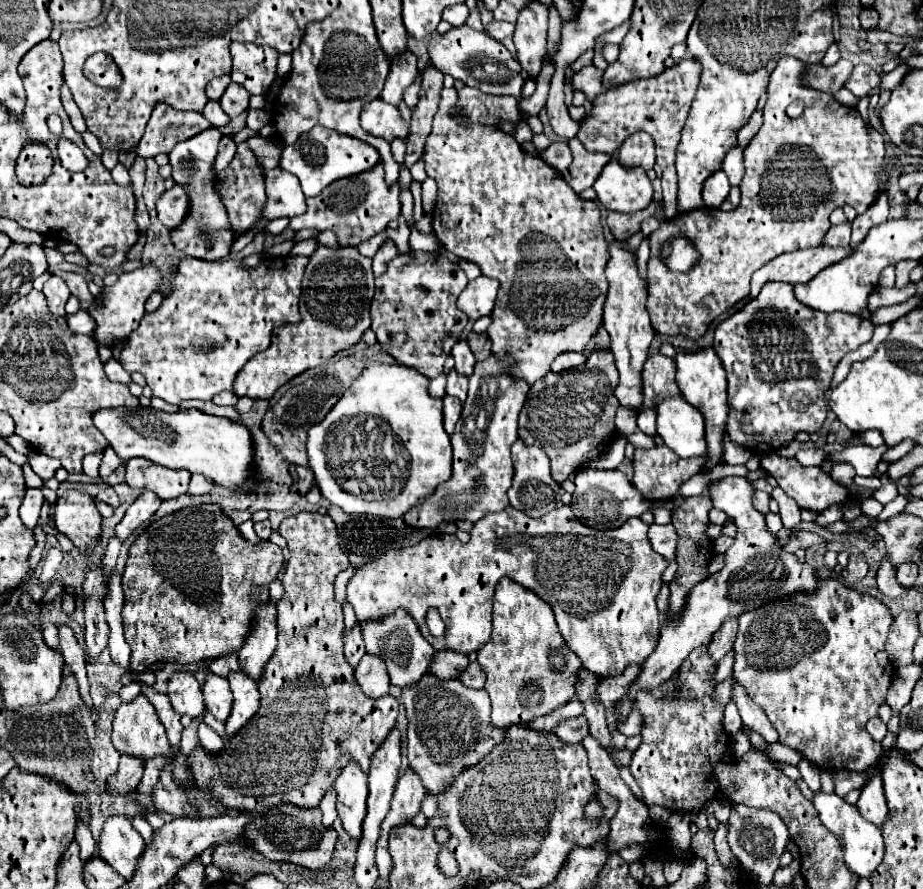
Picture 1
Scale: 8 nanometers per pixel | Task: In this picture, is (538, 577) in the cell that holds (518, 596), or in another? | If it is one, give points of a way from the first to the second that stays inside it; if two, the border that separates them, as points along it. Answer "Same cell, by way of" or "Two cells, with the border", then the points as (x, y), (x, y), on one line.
Two cells, with the border (493, 597), (495, 587), (502, 578), (512, 579), (515, 583), (519, 583), (525, 589), (541, 597), (543, 601), (546, 601), (551, 606), (560, 632)

